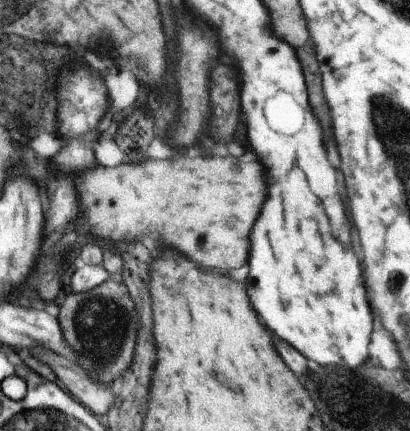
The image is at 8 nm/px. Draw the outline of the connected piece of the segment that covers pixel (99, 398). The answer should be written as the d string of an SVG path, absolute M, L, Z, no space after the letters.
M41 345L16 352L22 355L29 354L40 362L48 364L54 372L57 383L84 408L96 415L104 415L108 412L108 408L112 404L112 392L110 392L108 384L100 384L100 382L92 380L84 368L75 361L62 358L56 352Z

